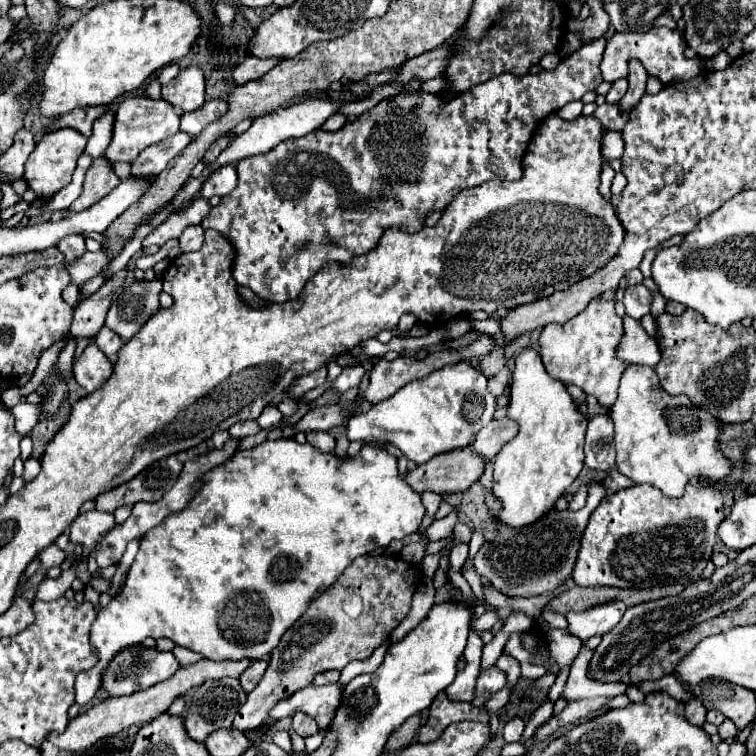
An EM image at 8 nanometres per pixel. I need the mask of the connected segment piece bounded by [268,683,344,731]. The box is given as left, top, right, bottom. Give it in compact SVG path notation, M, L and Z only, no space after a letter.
M308 685L300 691L296 691L292 697L280 701L268 715L268 723L274 723L282 717L292 717L296 711L302 711L310 717L316 719L318 727L322 731L328 729L332 723L332 717L336 713L336 705L340 705L340 693L344 691L342 685L326 685L326 687L316 687Z

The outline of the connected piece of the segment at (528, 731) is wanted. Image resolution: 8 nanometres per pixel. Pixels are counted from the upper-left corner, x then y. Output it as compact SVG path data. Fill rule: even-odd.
M548 700L533 713L528 723L526 723L522 738L519 741L521 744L525 744L525 742L533 736L536 729L552 717L553 707L554 702Z

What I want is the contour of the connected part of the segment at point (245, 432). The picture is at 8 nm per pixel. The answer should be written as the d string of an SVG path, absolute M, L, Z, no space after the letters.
M254 420L239 421L234 424L230 429L229 433L231 436L237 436L242 439L244 436L250 436L258 433L261 430L260 426Z

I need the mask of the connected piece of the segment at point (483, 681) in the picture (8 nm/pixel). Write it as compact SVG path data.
M490 667L486 671L482 671L478 675L478 681L476 681L476 695L482 695L482 693L496 693L500 687L506 685L506 675L496 669L496 667Z

